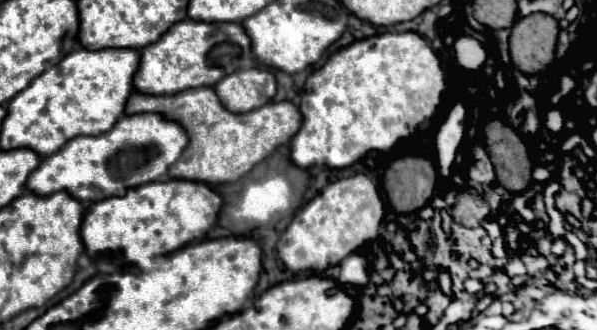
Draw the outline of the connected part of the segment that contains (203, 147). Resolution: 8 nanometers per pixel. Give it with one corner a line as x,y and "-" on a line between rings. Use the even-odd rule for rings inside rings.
212,86
182,90
174,96
134,92
132,100
128,100
126,114
138,114
138,112
160,112
166,118
184,124
190,136
190,144
182,152
180,160
170,168
170,176
182,180
200,180
210,186
222,182
236,182
238,178
248,174
258,162
270,156
278,146
288,144
296,136
302,124
300,108
290,100
268,102
266,106
256,108
252,112
234,114
222,106

